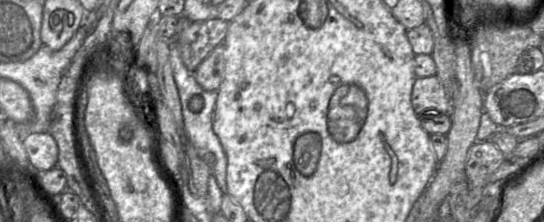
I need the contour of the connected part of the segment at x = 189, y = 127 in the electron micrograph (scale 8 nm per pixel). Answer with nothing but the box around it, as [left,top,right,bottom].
[170,46,228,194]

